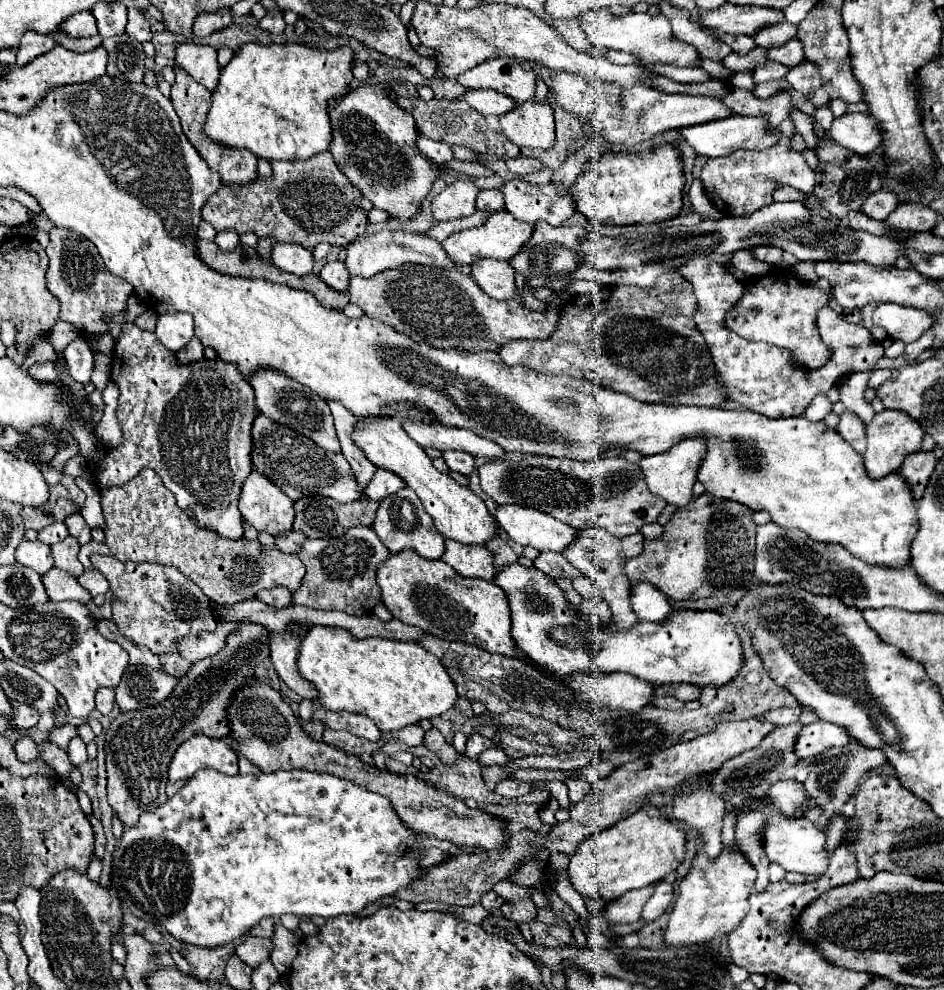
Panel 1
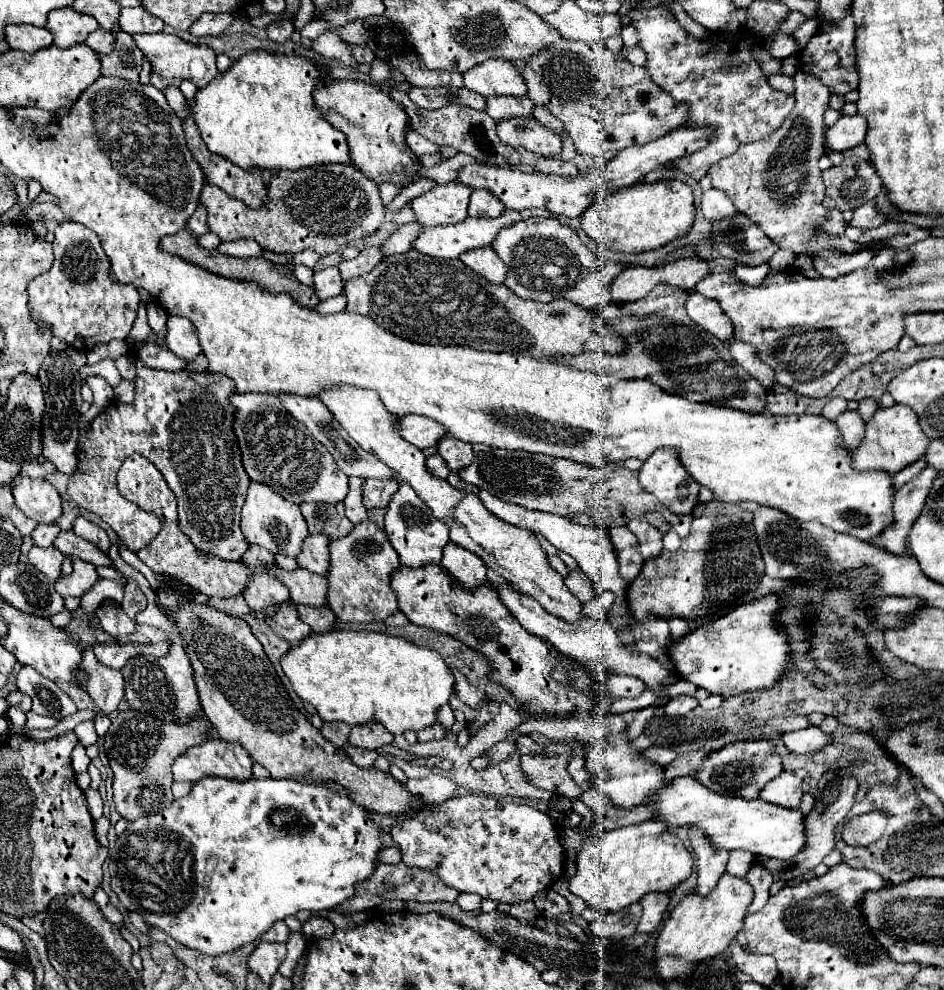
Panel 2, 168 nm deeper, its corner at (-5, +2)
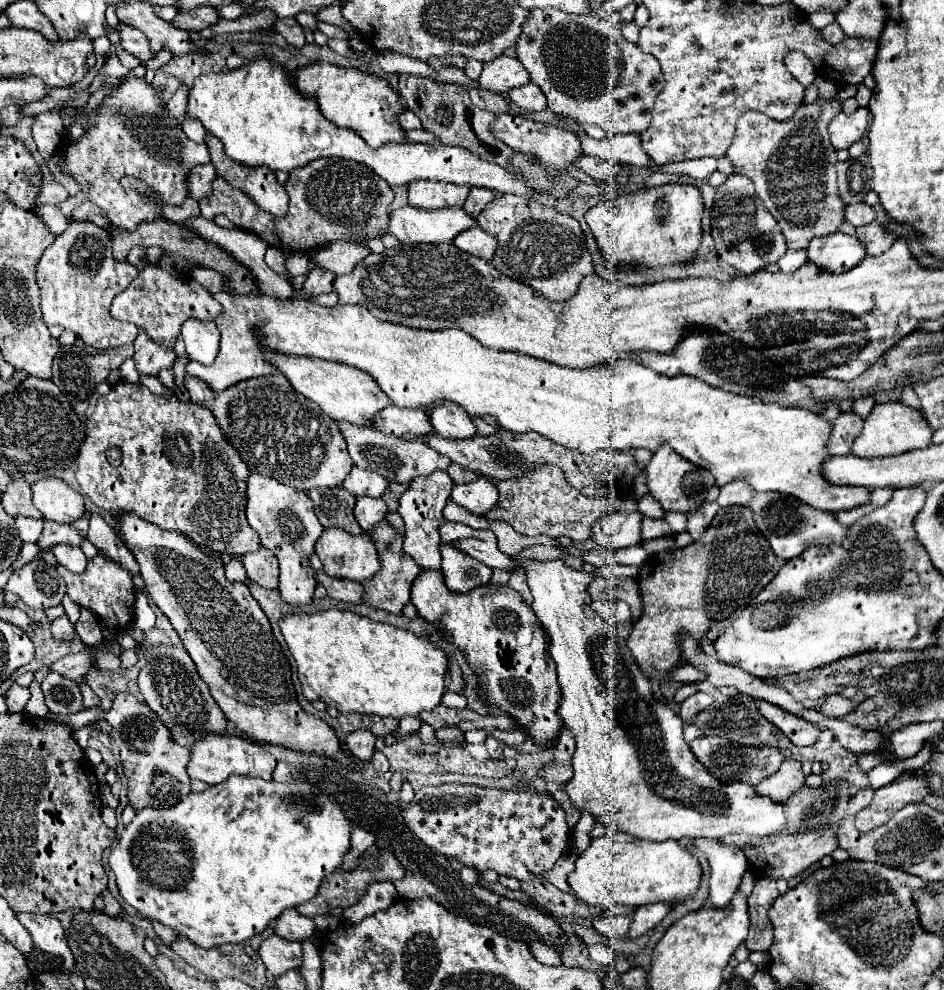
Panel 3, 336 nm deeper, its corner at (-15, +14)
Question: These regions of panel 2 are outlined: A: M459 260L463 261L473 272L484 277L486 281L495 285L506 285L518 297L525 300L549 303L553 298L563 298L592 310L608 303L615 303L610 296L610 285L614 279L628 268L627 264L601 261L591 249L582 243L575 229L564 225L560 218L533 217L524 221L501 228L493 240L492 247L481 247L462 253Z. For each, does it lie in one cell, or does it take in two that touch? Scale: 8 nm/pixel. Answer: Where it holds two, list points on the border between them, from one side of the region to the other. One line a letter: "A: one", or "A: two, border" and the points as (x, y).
A: two, border (492, 247), (507, 267), (505, 284)

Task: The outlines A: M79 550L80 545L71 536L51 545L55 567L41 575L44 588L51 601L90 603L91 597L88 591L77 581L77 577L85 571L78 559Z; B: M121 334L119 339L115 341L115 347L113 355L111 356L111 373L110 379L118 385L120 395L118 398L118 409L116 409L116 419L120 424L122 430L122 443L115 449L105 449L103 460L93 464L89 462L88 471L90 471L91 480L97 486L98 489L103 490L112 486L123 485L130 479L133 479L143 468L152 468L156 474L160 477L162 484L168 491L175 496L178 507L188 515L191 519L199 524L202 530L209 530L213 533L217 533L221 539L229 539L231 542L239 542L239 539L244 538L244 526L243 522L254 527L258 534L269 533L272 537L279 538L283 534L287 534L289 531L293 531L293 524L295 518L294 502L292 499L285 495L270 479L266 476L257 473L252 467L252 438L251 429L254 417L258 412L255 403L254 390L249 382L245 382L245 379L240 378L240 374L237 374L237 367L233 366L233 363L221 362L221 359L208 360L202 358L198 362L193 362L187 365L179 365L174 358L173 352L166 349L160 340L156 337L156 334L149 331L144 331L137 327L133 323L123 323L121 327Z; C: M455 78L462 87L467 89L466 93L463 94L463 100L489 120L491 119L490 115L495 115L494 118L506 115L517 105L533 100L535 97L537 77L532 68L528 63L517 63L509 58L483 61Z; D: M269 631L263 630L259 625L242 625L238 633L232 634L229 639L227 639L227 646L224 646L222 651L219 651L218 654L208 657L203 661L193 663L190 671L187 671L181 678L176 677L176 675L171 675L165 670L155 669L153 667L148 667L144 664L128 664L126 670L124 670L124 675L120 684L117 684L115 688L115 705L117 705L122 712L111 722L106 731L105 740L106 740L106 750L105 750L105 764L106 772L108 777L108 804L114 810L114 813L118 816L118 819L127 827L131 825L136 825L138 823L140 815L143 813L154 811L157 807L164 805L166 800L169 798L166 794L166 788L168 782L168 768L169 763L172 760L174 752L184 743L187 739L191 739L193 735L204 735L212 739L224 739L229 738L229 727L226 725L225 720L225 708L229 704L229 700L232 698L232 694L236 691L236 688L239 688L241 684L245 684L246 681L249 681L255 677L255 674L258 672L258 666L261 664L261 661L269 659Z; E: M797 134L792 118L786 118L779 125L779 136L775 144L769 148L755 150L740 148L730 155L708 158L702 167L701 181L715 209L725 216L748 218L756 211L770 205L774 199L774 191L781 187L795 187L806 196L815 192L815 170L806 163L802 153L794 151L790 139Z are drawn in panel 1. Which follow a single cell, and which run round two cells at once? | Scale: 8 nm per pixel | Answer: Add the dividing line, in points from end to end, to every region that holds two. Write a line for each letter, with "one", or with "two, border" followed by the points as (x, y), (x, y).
A: two, border (55, 566), (66, 572), (76, 577)
B: two, border (252, 469), (243, 481), (238, 497), (237, 509), (243, 521)
C: two, border (467, 90), (470, 88), (497, 90), (510, 97), (517, 104)
D: two, border (179, 678), (177, 685), (168, 698), (145, 708), (124, 710), (122, 712)
E: one

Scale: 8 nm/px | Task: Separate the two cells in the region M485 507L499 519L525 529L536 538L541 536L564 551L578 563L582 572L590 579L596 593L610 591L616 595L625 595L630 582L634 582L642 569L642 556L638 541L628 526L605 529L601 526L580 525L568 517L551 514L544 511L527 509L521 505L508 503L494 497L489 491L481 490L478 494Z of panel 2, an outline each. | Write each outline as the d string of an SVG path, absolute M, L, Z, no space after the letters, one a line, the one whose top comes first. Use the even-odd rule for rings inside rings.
M481 490L478 494L485 507L499 519L525 529L525 531L532 533L536 538L541 536L559 549L564 551L578 563L582 572L590 579L596 593L610 591L616 595L625 595L628 584L619 574L616 553L609 538L608 529L601 528L601 526L580 525L574 523L568 517L561 517L561 515L551 514L544 511L536 511L527 509L521 505L508 503L508 501L500 500L494 497L489 491Z
M628 526L610 528L608 532L616 553L619 574L626 584L630 584L634 582L634 578L637 578L642 569L643 560L637 538Z

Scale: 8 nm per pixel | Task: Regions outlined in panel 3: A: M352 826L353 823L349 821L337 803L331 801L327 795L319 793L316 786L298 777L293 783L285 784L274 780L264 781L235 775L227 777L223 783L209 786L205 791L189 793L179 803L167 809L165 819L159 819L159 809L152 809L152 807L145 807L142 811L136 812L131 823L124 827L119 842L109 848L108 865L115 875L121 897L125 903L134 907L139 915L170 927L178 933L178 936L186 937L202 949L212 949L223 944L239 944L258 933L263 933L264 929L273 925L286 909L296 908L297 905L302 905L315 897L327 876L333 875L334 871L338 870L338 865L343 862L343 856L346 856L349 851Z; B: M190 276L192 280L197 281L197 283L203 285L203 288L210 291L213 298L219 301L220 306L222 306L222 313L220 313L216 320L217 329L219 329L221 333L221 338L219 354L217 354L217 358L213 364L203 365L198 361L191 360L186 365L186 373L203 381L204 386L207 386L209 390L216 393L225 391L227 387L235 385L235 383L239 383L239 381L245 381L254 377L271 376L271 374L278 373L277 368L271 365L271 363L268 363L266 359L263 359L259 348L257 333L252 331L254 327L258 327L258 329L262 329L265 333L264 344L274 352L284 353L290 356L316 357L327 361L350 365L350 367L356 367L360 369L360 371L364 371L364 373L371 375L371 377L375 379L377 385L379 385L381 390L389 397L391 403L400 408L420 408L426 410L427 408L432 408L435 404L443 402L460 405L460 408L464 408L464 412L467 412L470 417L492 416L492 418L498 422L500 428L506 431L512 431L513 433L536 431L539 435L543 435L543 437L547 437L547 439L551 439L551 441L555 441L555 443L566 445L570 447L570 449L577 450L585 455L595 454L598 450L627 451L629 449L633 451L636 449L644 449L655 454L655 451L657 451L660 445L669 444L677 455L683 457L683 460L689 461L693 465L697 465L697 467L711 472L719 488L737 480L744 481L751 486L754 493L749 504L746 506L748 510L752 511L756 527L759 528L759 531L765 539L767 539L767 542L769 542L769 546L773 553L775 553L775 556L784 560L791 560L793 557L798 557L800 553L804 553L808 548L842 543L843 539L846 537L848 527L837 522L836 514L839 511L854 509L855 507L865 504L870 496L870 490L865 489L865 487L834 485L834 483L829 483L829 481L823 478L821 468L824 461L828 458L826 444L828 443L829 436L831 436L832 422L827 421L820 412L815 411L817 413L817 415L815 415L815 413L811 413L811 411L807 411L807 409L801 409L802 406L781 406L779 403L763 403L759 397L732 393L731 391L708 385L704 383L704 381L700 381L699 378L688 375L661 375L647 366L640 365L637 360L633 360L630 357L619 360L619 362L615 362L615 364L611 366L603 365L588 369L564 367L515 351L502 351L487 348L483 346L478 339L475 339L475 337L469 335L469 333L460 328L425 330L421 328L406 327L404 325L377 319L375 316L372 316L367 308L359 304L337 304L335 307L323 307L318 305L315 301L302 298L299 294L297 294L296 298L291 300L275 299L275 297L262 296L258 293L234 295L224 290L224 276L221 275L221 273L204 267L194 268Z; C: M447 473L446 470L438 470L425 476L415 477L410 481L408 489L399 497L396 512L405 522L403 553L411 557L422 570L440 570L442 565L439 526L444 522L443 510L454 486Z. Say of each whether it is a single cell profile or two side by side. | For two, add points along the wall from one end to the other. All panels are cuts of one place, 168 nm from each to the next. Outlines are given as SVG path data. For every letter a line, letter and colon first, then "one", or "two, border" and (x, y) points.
A: one
B: two, border (754, 492), (765, 490), (784, 492), (815, 508), (831, 510), (835, 514)
C: one

